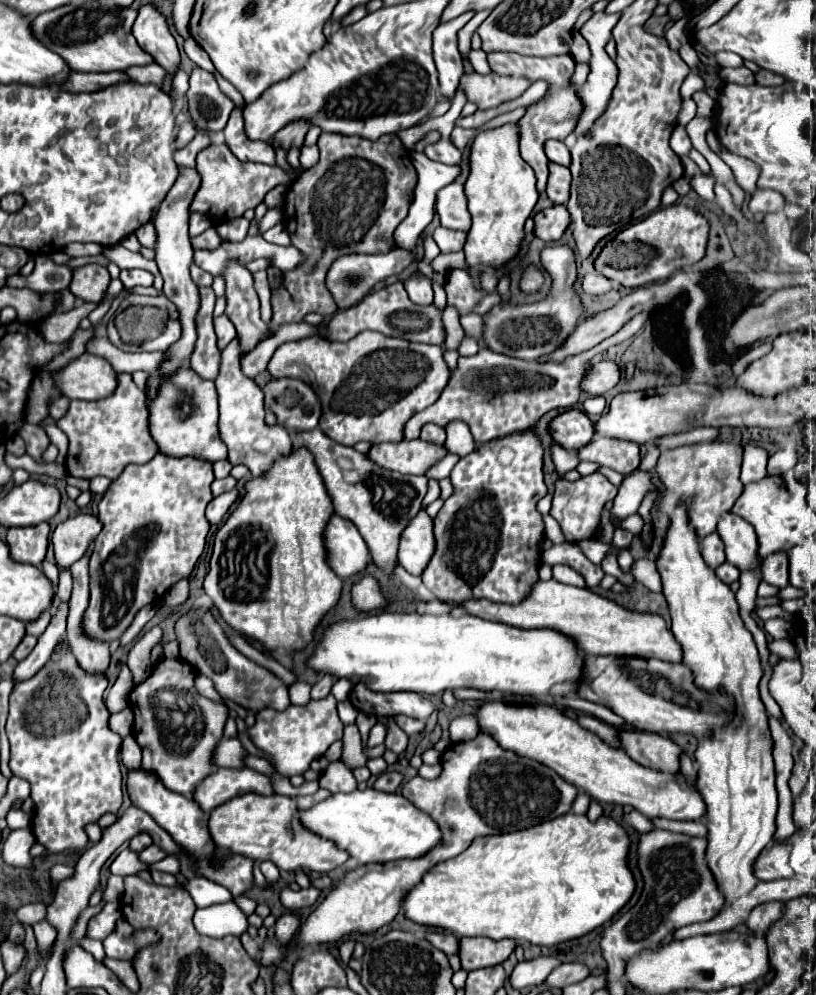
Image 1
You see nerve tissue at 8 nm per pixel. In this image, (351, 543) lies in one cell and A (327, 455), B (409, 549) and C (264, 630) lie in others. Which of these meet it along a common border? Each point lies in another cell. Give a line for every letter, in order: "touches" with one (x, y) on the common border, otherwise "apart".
A: touches (357, 530)
B: apart
C: touches (328, 550)

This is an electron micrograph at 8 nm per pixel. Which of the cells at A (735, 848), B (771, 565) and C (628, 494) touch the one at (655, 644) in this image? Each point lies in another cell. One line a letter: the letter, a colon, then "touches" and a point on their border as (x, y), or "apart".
A: touches (678, 644)
B: apart
C: apart

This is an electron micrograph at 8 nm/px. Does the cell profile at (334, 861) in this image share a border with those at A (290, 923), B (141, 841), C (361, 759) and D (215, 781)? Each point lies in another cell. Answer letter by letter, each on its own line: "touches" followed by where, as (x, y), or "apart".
A: apart
B: apart
C: apart
D: touches (239, 795)

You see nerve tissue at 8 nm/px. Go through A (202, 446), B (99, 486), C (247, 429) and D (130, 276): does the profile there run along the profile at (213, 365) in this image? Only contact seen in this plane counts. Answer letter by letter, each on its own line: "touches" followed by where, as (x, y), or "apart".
A: touches (199, 375)
B: apart
C: touches (219, 365)
D: apart

